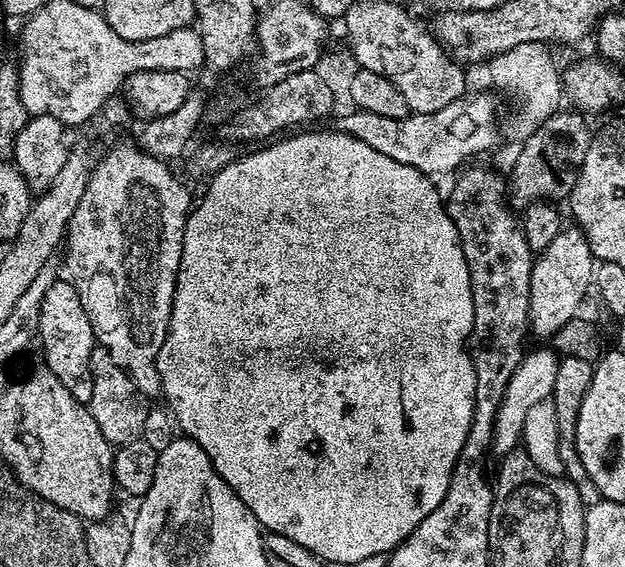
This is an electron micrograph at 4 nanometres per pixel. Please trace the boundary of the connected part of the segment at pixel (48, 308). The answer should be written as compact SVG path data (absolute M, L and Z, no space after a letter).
M58 278L44 295L37 329L39 342L41 340L43 344L46 371L58 378L78 403L87 404L91 398L91 392L82 378L88 375L92 367L93 350L96 350L97 343L90 319L83 310L78 290L70 279Z

